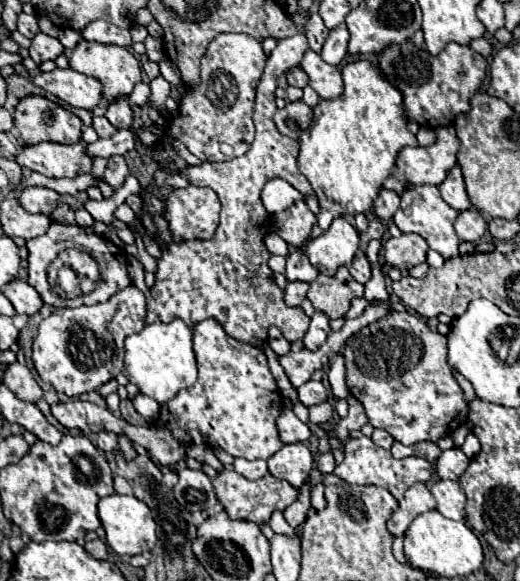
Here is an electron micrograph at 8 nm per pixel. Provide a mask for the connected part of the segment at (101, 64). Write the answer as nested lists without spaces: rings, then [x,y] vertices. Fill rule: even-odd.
[[[83,40],[73,48],[71,56],[69,56],[69,66],[77,72],[83,72],[87,76],[95,76],[97,80],[103,80],[105,92],[103,96],[111,102],[119,96],[129,96],[133,92],[133,86],[137,82],[141,82],[141,64],[135,58],[135,54],[123,46],[115,46],[115,44],[101,44],[101,42],[89,42]]]

